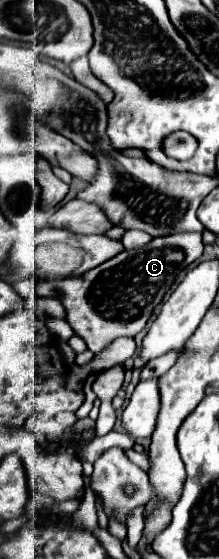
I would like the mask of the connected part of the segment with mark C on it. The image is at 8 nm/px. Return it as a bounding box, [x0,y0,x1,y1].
[36,232,202,354]

